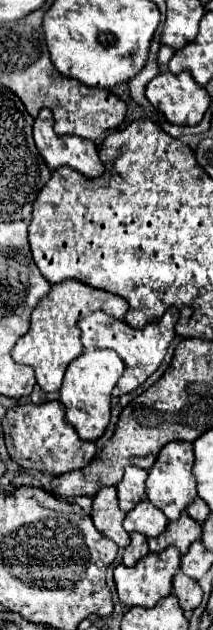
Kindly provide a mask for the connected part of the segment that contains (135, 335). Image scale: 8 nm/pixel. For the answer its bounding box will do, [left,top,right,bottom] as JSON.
[77,308,179,394]

